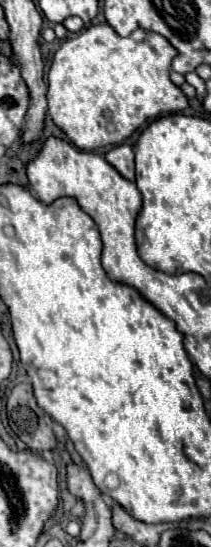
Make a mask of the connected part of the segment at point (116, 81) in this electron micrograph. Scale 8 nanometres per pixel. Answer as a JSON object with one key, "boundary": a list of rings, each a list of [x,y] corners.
{"boundary":[[[107,23],[91,25],[79,35],[65,39],[53,57],[53,65],[47,75],[49,113],[79,149],[91,151],[103,145],[119,145],[147,119],[161,113],[175,113],[189,105],[185,93],[169,79],[173,59],[175,47],[159,33],[137,29],[129,37],[119,37]]]}

